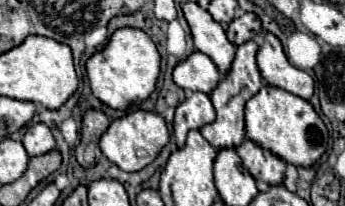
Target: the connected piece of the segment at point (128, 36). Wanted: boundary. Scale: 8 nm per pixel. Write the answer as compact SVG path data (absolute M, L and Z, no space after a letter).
M117 29L109 43L105 45L103 51L95 53L89 61L87 61L87 75L89 75L89 83L91 83L91 89L93 89L93 95L105 103L107 107L111 109L117 109L117 111L127 111L129 107L133 105L141 105L153 91L155 91L155 85L157 85L157 79L159 79L159 71L161 71L161 57L159 57L159 51L155 47L155 43L147 37L145 31L141 29Z

